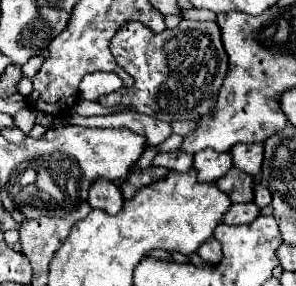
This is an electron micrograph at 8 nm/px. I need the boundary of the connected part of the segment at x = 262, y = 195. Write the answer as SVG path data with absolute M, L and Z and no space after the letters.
M255 183L255 185L253 185L253 191L255 191L255 199L253 199L253 201L255 201L259 207L271 203L271 195L269 195L269 191L267 191L261 183Z

